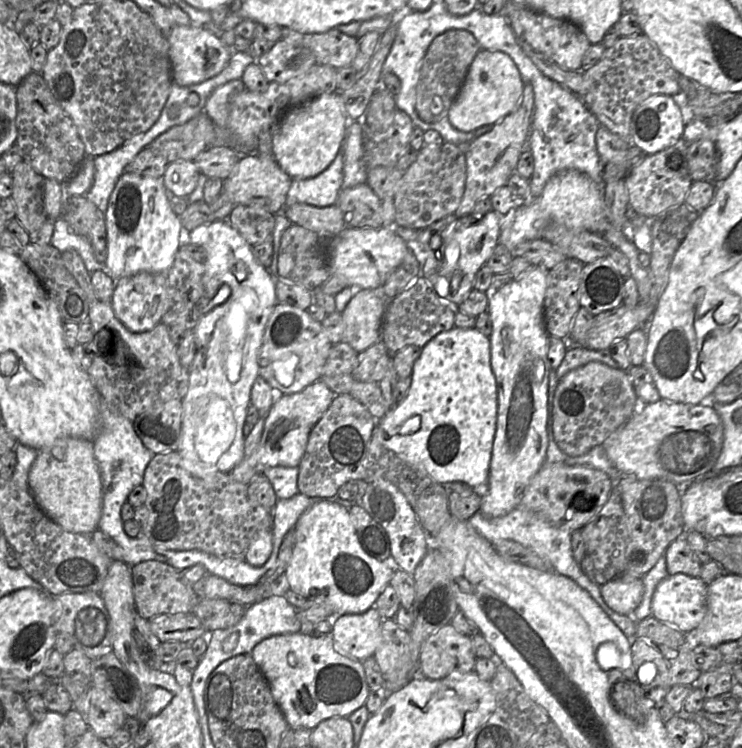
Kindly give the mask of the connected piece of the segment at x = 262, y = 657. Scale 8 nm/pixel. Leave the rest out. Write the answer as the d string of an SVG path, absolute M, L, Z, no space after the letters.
M301 632L272 635L260 641L251 655L269 683L272 695L289 727L313 730L320 722L331 717L348 717L365 705L370 694L362 661L355 660L339 650L329 635Z

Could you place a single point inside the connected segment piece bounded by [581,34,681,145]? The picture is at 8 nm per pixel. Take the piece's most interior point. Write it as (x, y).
(631, 71)

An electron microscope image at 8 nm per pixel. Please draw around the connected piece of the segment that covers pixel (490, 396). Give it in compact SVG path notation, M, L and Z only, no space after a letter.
M454 326L448 331L441 332L432 338L421 350L421 354L413 365L411 385L405 399L396 404L387 414L377 420L375 429L378 430L378 441L380 441L391 453L413 466L422 466L430 477L440 484L454 481L463 481L472 487L487 485L490 469L492 448L496 433L498 411L498 390L495 375L491 367L491 345L488 336L480 332L476 327L459 328Z

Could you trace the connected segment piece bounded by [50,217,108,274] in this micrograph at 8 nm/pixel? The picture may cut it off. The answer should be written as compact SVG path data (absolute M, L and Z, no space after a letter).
M62 217L54 221L54 231L50 244L60 252L66 250L76 251L90 274L98 270L108 274L106 264L100 263L95 259L88 239L75 234Z

